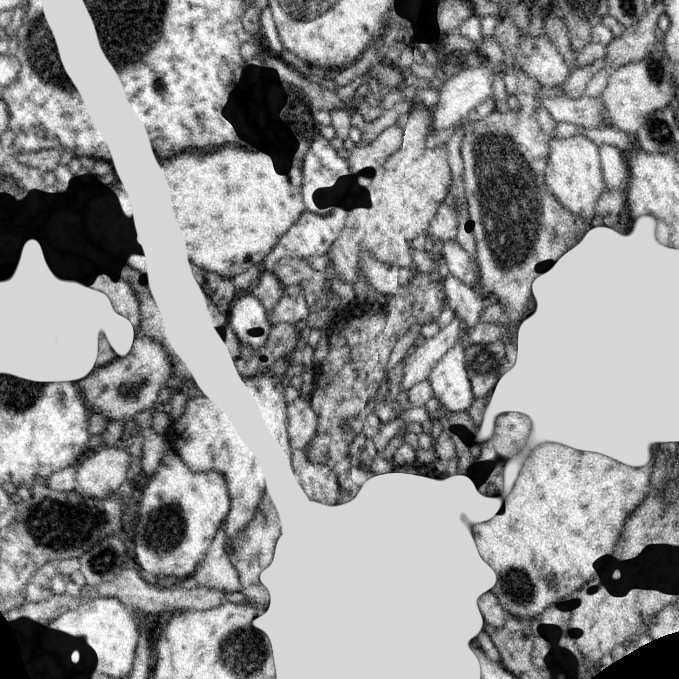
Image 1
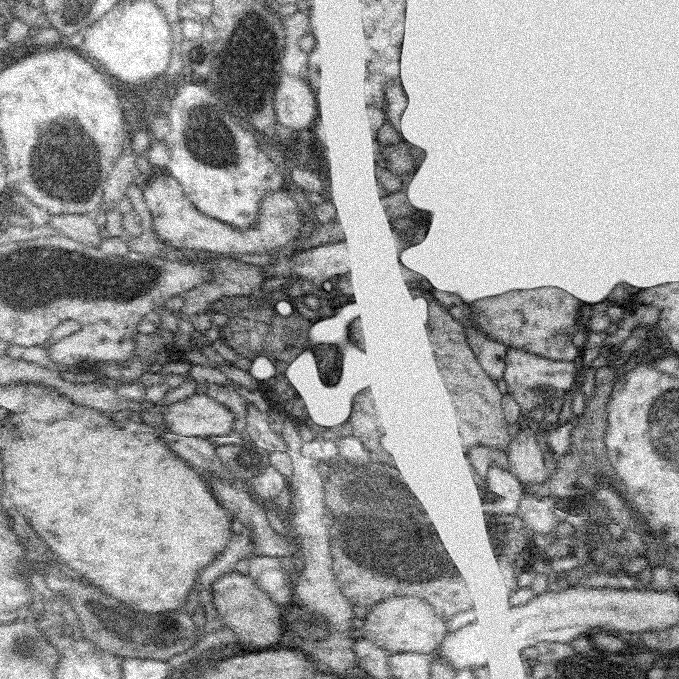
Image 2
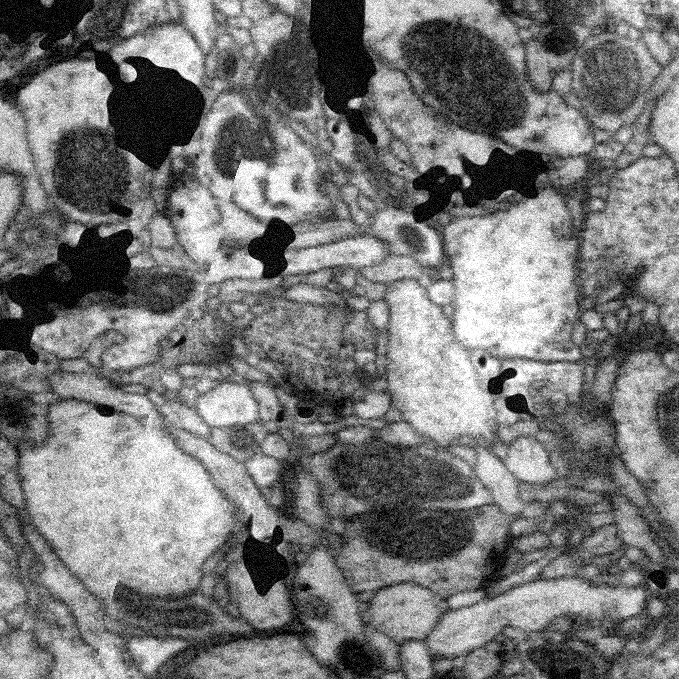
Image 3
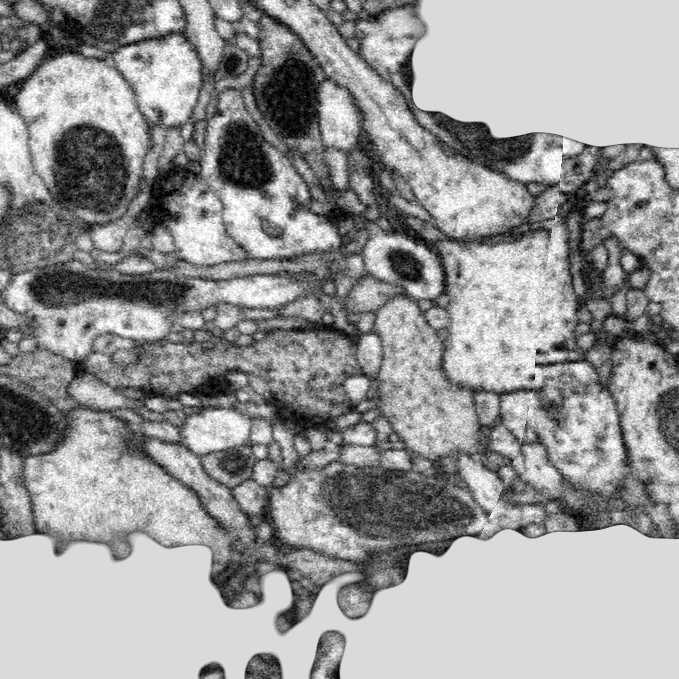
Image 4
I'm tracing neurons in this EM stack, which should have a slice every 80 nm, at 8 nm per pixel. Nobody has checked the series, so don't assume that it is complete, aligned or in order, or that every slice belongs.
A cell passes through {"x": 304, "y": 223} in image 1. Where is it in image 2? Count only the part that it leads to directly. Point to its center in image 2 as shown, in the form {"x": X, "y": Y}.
{"x": 492, "y": 356}

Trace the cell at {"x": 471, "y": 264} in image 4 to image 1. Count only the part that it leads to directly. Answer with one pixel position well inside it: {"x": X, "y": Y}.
{"x": 225, "y": 207}

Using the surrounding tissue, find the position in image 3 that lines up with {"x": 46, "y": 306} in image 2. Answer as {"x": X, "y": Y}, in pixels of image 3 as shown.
{"x": 83, "y": 316}

